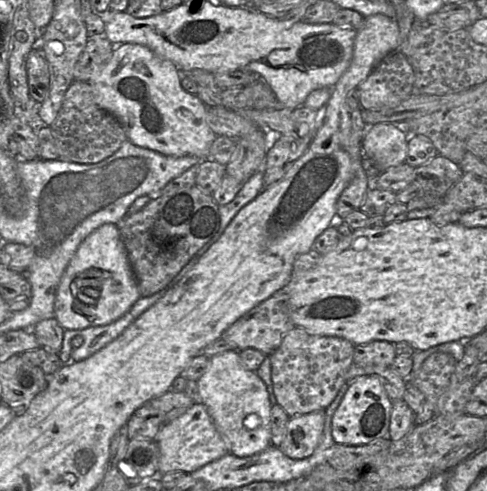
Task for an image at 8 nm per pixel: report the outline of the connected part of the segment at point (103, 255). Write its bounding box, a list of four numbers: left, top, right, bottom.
[54,224,141,330]

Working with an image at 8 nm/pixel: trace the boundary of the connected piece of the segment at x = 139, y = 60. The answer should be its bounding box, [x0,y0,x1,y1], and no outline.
[88,43,216,159]

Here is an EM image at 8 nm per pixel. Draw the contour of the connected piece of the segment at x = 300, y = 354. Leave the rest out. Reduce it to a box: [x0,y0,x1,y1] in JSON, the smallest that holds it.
[268,327,354,417]

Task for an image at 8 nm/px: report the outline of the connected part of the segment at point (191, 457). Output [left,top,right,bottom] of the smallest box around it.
[153,402,228,474]

